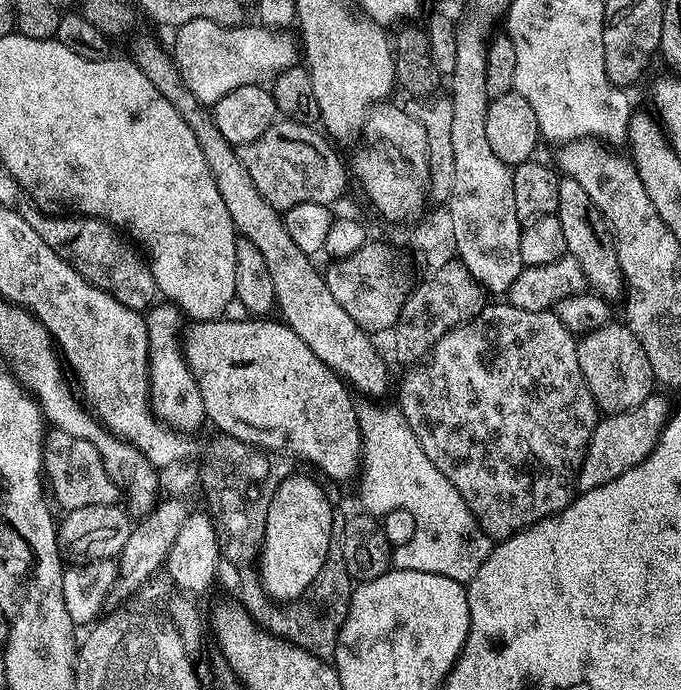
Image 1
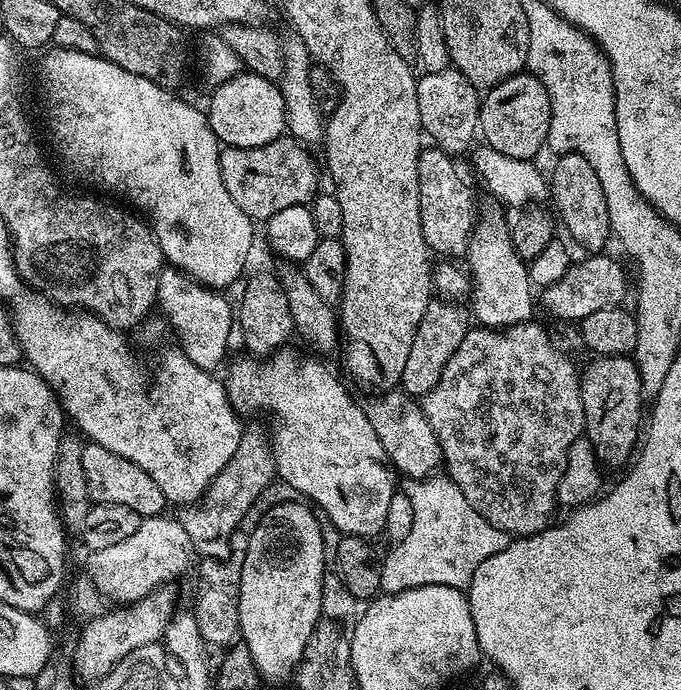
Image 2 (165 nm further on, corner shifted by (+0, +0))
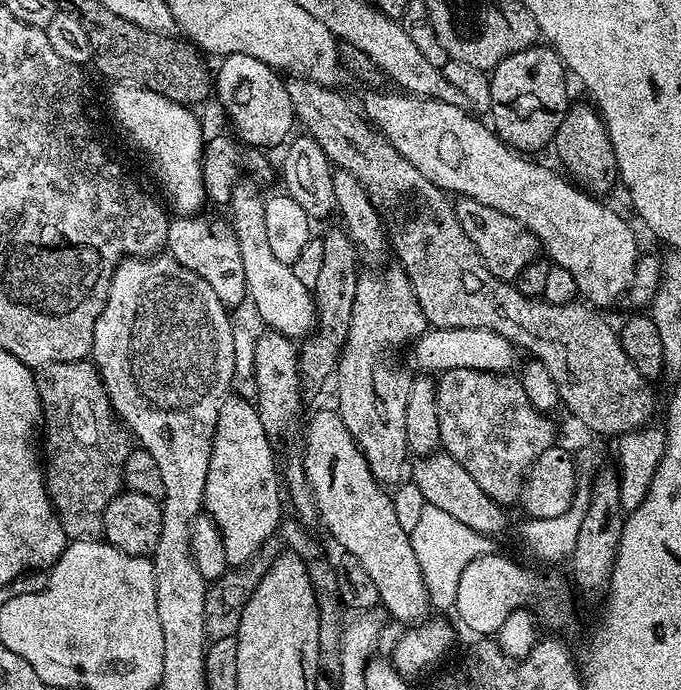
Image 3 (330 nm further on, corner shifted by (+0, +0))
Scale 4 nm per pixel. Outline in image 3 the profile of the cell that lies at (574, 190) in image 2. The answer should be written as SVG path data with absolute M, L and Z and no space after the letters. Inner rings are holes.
M573 103L569 107L566 118L562 118L562 126L558 126L556 131L555 148L557 158L564 163L563 171L583 191L597 198L604 198L612 187L617 187L620 175L618 158L614 158L614 146L610 142L604 119L591 103Z

